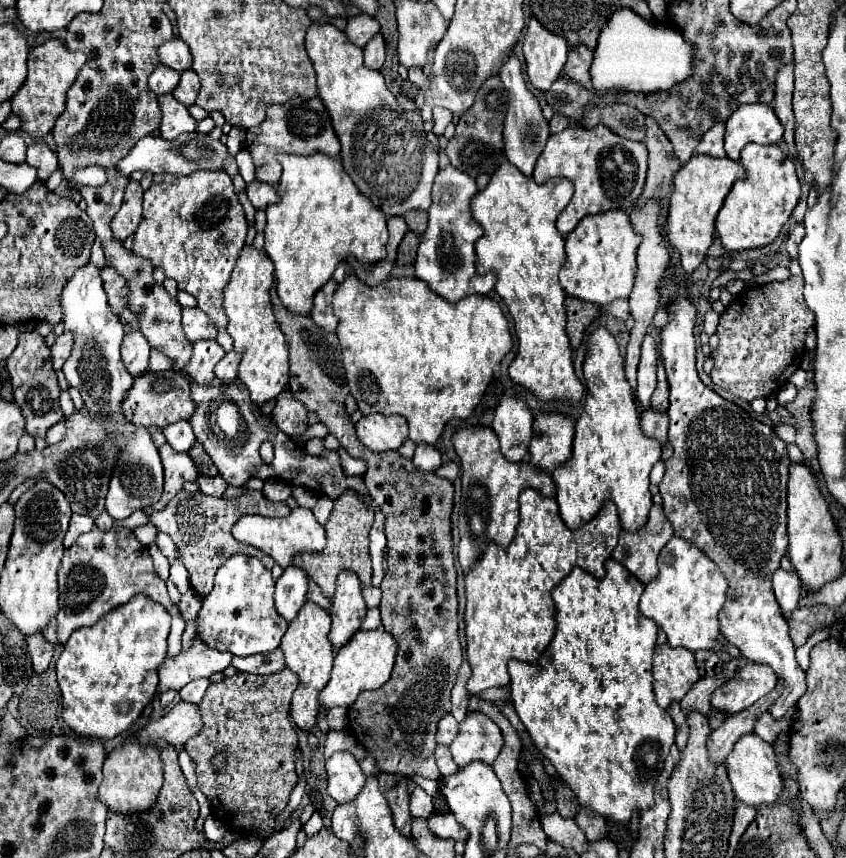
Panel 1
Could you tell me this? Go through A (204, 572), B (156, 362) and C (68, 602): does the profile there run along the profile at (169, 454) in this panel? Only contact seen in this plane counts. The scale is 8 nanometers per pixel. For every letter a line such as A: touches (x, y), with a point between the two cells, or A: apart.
A: touches (170, 500)
B: apart
C: apart

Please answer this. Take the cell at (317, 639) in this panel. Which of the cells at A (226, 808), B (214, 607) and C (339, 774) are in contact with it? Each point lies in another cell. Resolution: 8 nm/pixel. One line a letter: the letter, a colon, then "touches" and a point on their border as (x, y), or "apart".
A: touches (293, 691)
B: touches (283, 634)
C: apart

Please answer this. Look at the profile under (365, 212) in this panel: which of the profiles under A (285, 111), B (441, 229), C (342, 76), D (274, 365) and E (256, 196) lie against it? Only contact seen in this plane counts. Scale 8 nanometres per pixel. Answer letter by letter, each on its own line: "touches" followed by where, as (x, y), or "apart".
A: touches (300, 155)
B: apart
C: touches (359, 189)
D: touches (273, 265)
E: touches (275, 201)

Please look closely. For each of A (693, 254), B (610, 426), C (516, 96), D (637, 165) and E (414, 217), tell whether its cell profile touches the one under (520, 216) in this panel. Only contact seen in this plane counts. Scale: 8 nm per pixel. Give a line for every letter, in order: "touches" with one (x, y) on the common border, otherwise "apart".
A: apart
B: touches (584, 390)
C: touches (517, 167)
D: touches (567, 203)
E: apart

